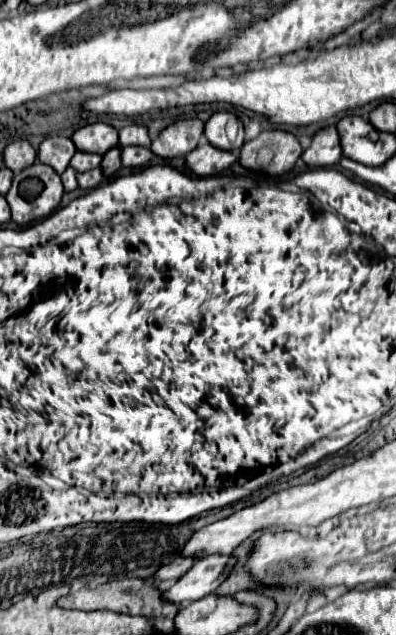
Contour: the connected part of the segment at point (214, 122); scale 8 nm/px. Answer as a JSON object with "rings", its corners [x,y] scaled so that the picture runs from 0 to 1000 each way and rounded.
{"rings":[[[568,176],[538,180],[538,183],[528,186],[528,192],[518,195],[518,208],[513,208],[513,211],[518,211],[523,224],[538,227],[543,233],[588,239],[588,236],[598,236],[604,230],[598,230],[598,224],[583,227],[583,224],[573,220],[573,214],[568,214],[568,195],[573,195],[573,180],[568,180]]]}

